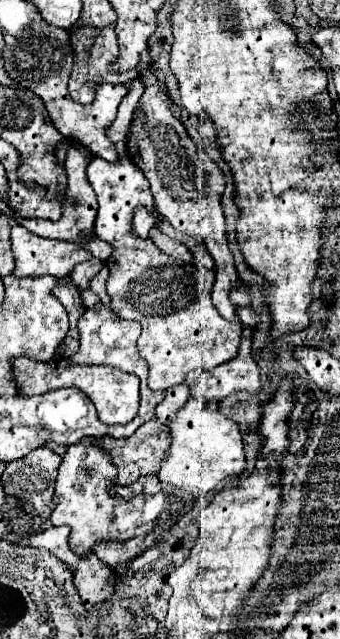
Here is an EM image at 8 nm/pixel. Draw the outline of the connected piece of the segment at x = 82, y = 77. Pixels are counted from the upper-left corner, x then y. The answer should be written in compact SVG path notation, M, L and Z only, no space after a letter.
M80 21L76 25L72 25L72 29L76 29L76 37L72 37L72 51L74 51L74 67L72 67L72 75L70 75L70 83L68 83L68 91L70 97L76 103L82 105L90 105L94 101L94 93L96 87L106 84L124 84L139 76L137 70L130 70L124 73L110 72L110 65L118 57L118 43L116 43L116 33L114 33L114 25L102 27L102 29L94 29L90 25L82 25Z

